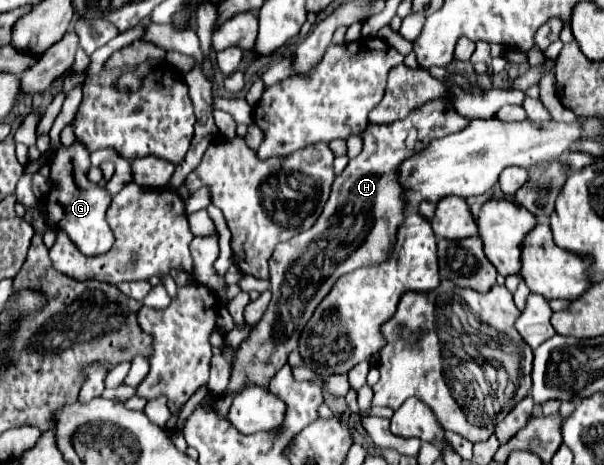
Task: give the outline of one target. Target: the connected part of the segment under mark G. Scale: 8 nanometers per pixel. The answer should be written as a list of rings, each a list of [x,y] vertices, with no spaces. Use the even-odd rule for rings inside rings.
[[[74,140],[72,146],[58,146],[54,160],[50,162],[50,192],[45,198],[47,209],[46,224],[52,231],[66,232],[78,250],[86,256],[104,254],[114,244],[114,234],[106,222],[106,210],[112,202],[112,196],[106,188],[88,180],[90,168],[90,150],[82,142]]]

